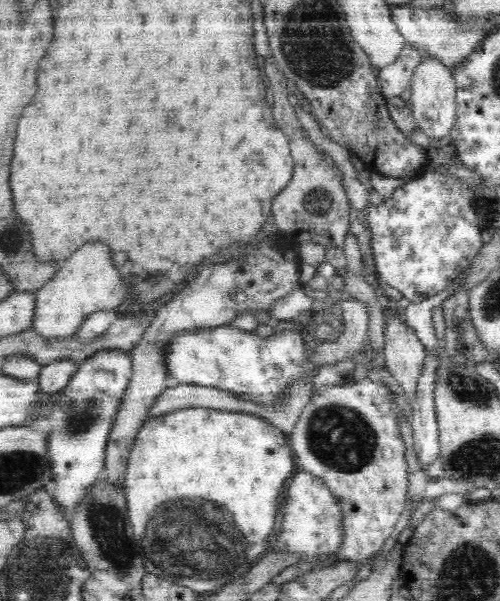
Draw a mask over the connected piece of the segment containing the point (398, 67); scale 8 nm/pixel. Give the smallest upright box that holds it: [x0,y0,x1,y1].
[378,43,422,101]

